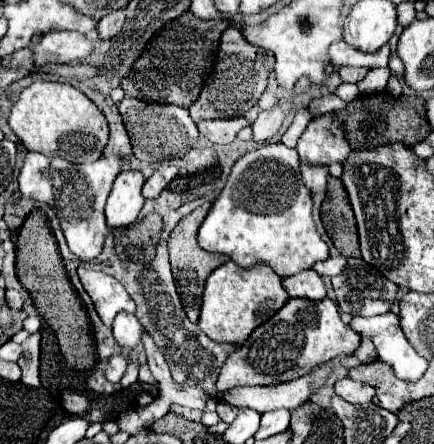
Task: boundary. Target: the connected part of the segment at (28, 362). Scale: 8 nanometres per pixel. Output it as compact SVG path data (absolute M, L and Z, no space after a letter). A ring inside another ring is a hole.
M40 331L31 334L21 346L23 346L23 354L19 358L19 366L23 372L21 382L27 386L41 386L40 381Z

